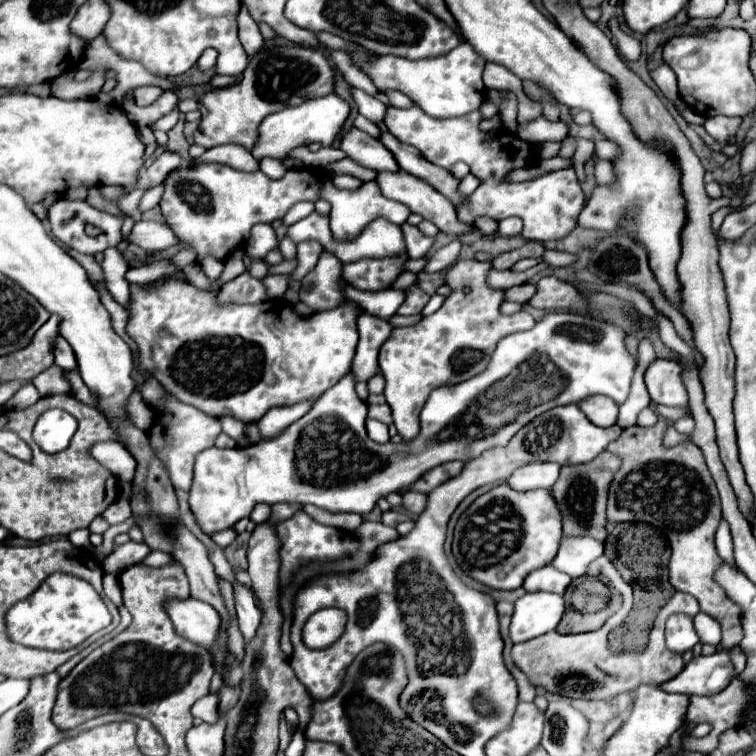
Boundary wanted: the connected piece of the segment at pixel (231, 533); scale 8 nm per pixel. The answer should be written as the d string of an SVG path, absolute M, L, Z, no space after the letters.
M231 527L228 528L226 530L217 532L216 534L213 534L211 536L211 539L217 544L220 545L220 547L227 547L228 545L230 545L235 538L237 537L237 533L235 532L235 530Z

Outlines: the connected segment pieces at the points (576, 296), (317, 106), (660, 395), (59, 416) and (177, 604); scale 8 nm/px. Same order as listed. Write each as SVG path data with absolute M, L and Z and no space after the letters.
M555 276L541 278L536 286L536 294L530 298L530 304L534 308L564 310L564 308L584 308L586 306L580 292L572 284Z
M326 94L320 98L310 98L298 106L284 108L280 112L270 114L260 124L260 138L256 142L256 148L252 150L254 158L272 156L272 158L286 158L288 152L296 146L308 146L310 142L320 142L322 146L332 146L336 136L342 130L342 124L346 122L350 114L350 106L336 94Z
M654 360L644 374L650 398L664 406L686 406L688 394L680 380L680 364L674 360Z
M64 410L44 412L34 428L34 440L44 452L60 452L68 448L72 434L76 432L76 420Z
M196 598L170 600L166 602L166 610L176 634L190 640L192 644L200 644L210 654L214 654L216 642L220 638L222 616L210 604Z

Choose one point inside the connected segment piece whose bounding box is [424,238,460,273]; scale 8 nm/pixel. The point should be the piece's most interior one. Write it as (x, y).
(446, 256)

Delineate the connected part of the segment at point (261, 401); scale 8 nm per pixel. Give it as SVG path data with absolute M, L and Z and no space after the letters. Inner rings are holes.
M176 278L162 280L162 284L156 282L156 286L152 282L148 288L130 284L126 334L138 346L140 370L150 372L180 402L192 404L210 416L234 416L248 424L260 420L274 406L292 406L320 398L350 372L358 344L356 318L360 306L356 302L348 300L340 308L298 316L286 298L264 300L260 304L220 304L216 296L218 290L200 290ZM276 360L282 362L284 372L272 368Z

